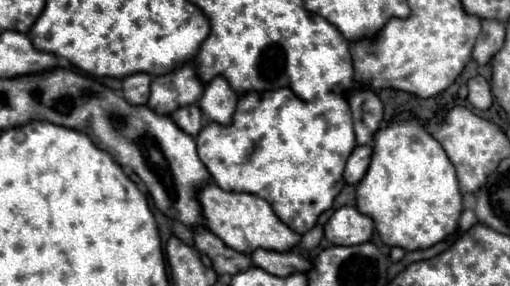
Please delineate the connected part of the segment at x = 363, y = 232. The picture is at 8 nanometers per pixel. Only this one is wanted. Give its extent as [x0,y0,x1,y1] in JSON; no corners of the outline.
[324,206,374,246]

